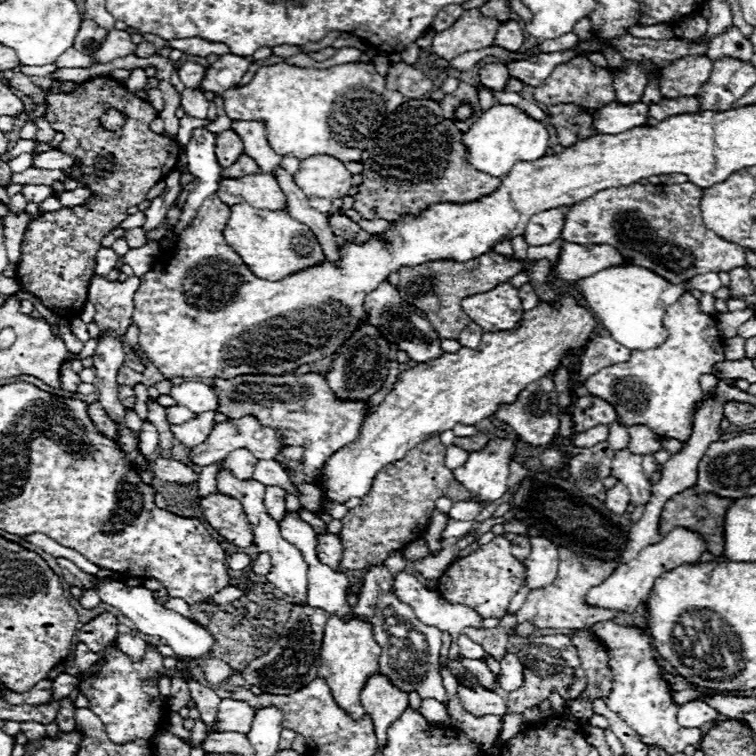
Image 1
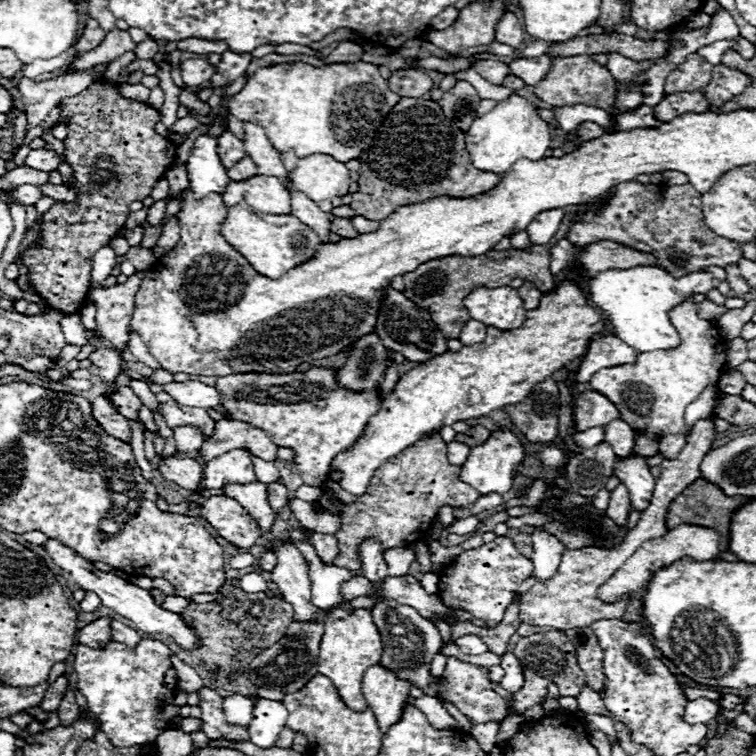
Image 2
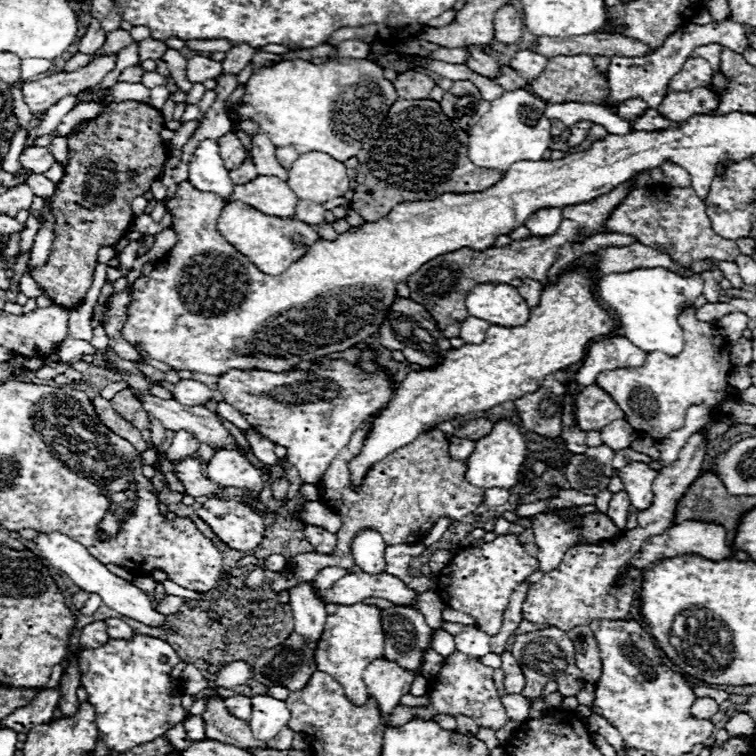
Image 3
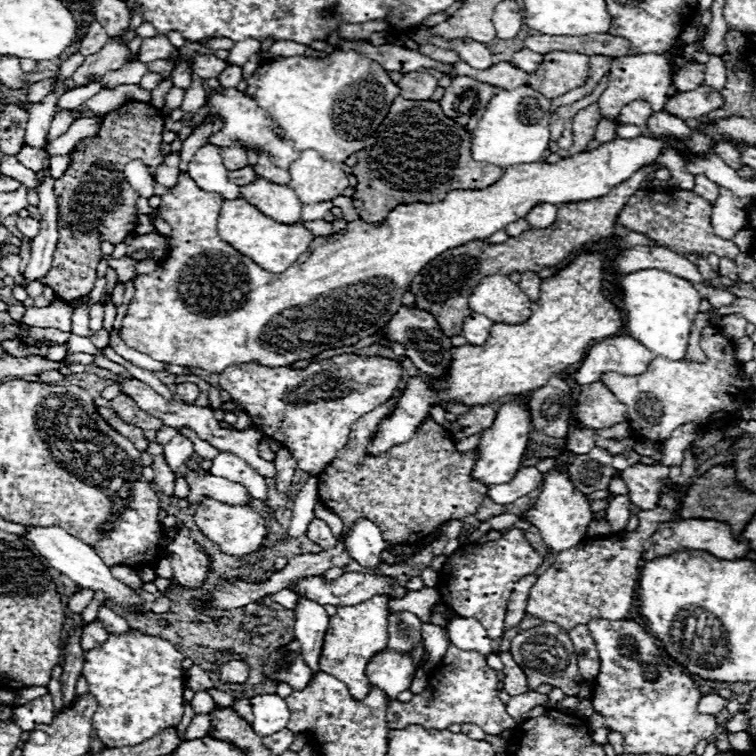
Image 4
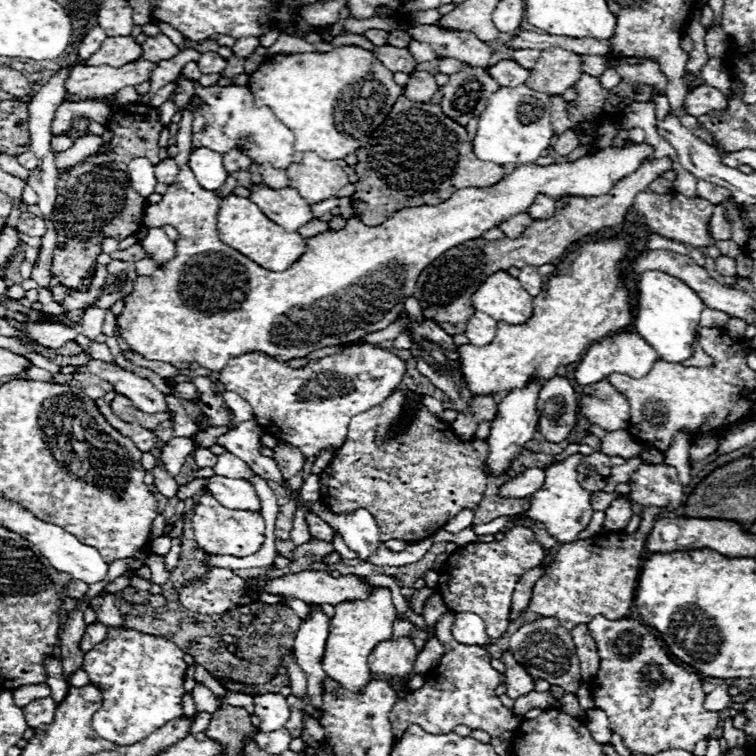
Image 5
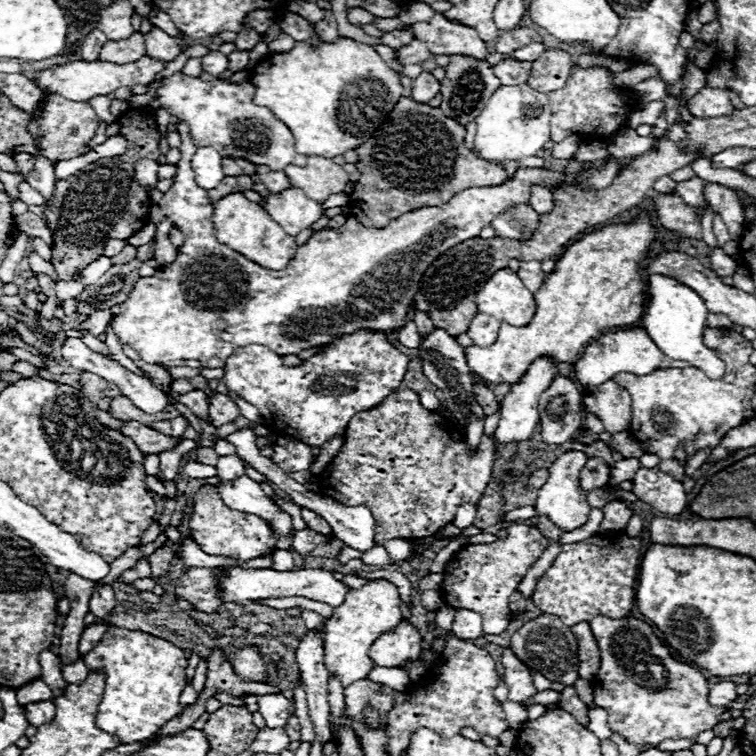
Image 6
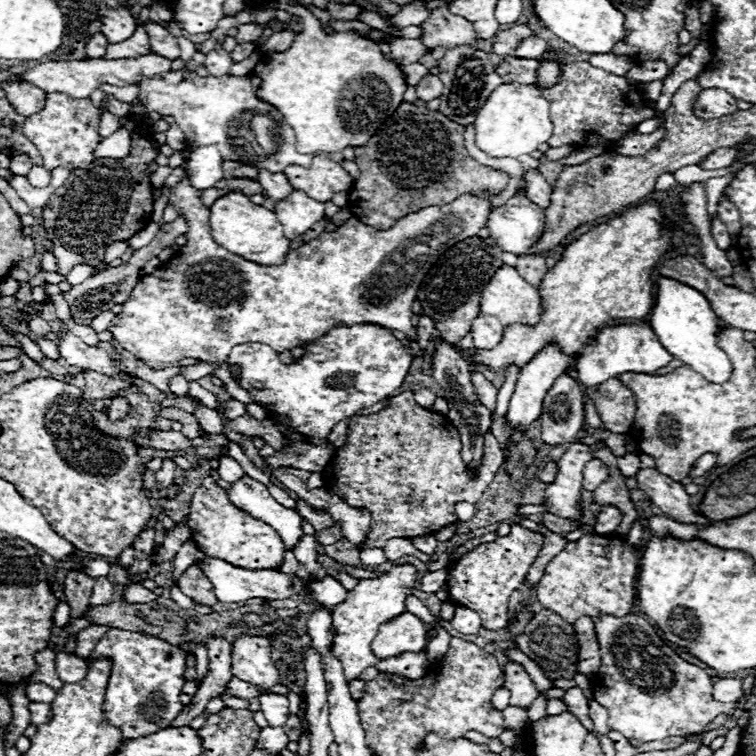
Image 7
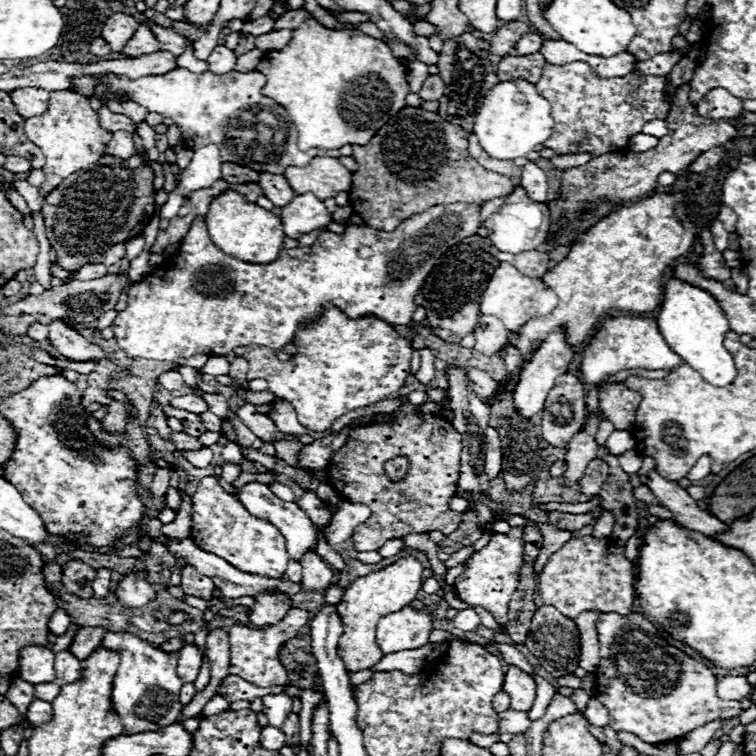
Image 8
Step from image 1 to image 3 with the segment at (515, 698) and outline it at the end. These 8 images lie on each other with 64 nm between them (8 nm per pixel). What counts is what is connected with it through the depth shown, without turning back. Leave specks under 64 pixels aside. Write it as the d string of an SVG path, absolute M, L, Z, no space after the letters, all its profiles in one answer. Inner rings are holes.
M546 628L546 630L536 630L530 634L516 636L512 654L518 660L524 676L526 676L526 686L520 694L524 698L528 698L530 702L542 698L542 688L548 682L556 682L562 696L576 696L584 686L582 672L578 670L576 660L574 660L574 644L566 636L566 632L562 632L558 628Z

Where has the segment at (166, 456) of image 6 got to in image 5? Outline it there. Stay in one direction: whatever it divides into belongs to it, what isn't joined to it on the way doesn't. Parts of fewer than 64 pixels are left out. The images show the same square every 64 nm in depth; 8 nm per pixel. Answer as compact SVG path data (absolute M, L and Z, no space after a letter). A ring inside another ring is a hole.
M172 438L170 442L164 444L162 448L162 462L166 466L166 470L176 476L180 472L180 468L184 466L186 458L194 452L194 444L190 438Z

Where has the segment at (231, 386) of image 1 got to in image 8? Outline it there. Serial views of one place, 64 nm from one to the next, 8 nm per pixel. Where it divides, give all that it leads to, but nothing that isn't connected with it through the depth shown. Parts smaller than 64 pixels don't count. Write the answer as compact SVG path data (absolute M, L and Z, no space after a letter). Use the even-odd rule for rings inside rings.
M330 306L328 312L322 316L322 320L314 328L298 328L298 336L294 340L298 352L288 360L280 362L272 348L266 346L246 346L236 348L234 356L244 356L248 360L248 374L246 380L264 378L268 382L268 390L274 394L276 400L286 400L296 410L298 422L314 432L326 432L336 418L346 414L348 410L356 410L362 406L376 404L390 394L398 392L404 384L404 380L410 374L410 358L412 358L412 346L408 340L400 338L390 324L374 318L362 318L362 320L346 320L338 308Z

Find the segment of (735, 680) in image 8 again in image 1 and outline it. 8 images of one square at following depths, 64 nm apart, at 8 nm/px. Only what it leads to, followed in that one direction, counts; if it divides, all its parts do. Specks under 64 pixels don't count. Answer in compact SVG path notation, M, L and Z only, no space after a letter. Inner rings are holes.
M692 700L678 708L676 720L682 728L700 728L700 726L712 722L716 716L718 716L718 712L714 712L714 708L710 708L708 704L700 702L700 700Z

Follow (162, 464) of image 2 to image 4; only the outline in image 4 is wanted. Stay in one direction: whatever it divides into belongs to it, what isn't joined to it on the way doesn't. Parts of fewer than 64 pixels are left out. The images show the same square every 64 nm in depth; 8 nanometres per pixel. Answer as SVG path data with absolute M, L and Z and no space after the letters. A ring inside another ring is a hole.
M188 470L184 474L188 486L190 486L190 494L188 494L187 501L190 504L197 503L197 498L200 496L210 496L214 500L226 502L226 504L246 504L246 488L234 482L228 482L224 478L218 476L210 476L210 474L200 474L196 470Z

